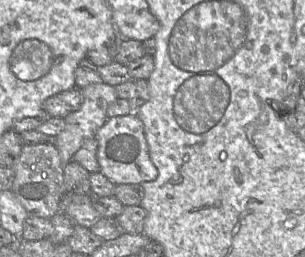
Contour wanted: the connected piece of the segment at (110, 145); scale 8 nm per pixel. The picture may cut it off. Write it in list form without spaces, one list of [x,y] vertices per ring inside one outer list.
[[[136,113],[108,118],[95,137],[100,172],[114,184],[140,184],[153,181],[158,170],[151,160],[143,122]]]

